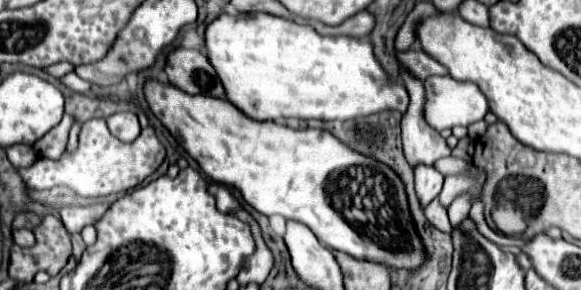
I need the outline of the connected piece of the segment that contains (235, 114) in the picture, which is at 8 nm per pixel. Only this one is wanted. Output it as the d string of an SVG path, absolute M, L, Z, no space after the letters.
M148 82L146 100L160 122L180 138L206 176L234 186L264 216L280 214L306 224L328 248L388 268L416 270L428 262L418 236L404 182L386 164L360 154L326 130L294 130L248 118L228 100L182 94L174 86Z

